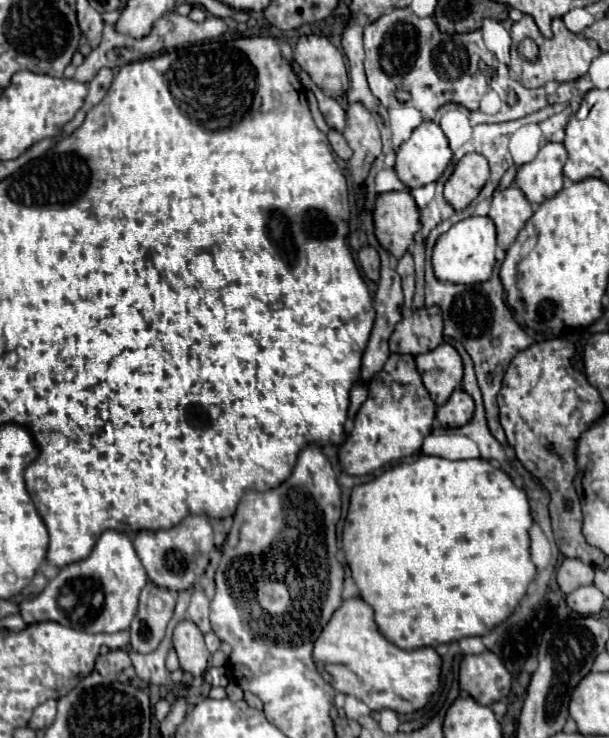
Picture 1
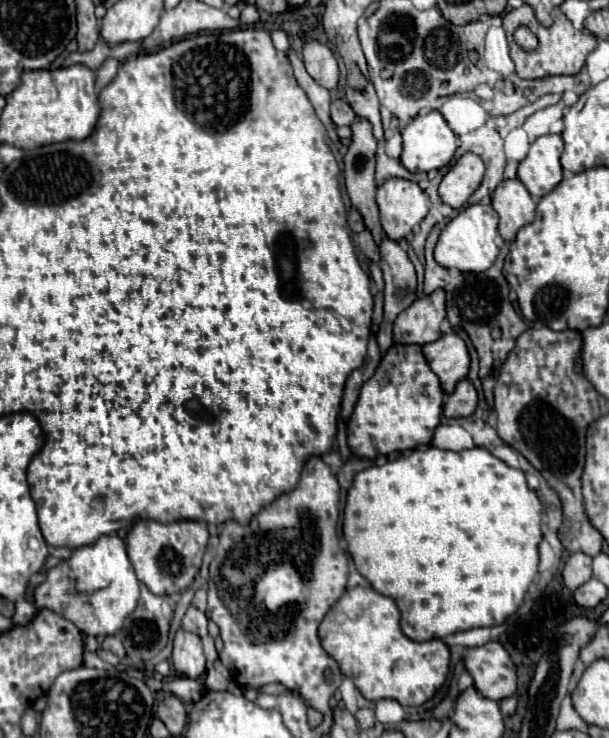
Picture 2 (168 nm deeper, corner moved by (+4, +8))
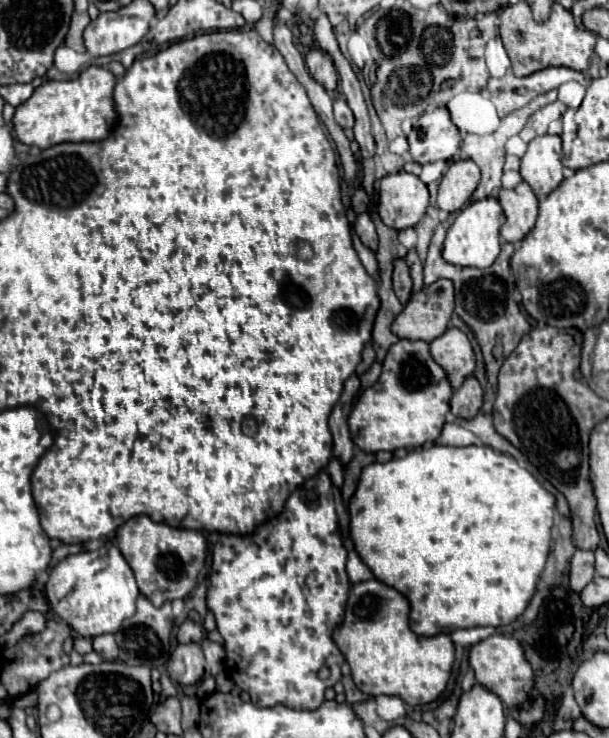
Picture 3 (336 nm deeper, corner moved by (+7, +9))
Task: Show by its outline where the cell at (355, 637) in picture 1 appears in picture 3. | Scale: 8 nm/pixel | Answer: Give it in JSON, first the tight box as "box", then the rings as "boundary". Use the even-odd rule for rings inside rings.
{"box":[333,578,455,706],"boundary":[[[377,578],[351,588],[345,622],[333,638],[351,666],[357,688],[369,696],[391,694],[411,706],[429,704],[441,696],[451,676],[455,646],[449,634],[431,638],[413,634],[409,628],[409,600]]]}

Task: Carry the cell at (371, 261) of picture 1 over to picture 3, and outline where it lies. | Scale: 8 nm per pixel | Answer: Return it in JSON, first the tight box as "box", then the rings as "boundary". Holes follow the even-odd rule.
{"box":[355,212,377,252],"boundary":[[[363,212],[363,214],[357,216],[357,220],[355,220],[355,232],[359,234],[361,242],[367,248],[371,248],[373,252],[377,250],[377,232],[375,232],[375,226],[373,226],[373,222],[371,222],[371,218],[369,218],[367,212]]]}

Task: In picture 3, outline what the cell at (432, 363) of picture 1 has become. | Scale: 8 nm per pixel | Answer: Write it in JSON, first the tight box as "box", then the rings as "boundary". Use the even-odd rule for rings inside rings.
{"box":[431,328,475,390],"boundary":[[[449,328],[443,336],[433,340],[431,356],[447,372],[453,390],[457,390],[475,370],[475,354],[471,342],[459,328]]]}

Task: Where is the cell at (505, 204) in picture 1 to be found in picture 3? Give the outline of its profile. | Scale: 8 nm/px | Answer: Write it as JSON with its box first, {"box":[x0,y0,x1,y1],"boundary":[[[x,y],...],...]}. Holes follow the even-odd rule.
{"box":[499,182,537,242],"boundary":[[[521,182],[513,190],[501,190],[499,202],[505,210],[505,224],[501,226],[501,236],[507,242],[521,242],[537,220],[537,198],[527,182]]]}

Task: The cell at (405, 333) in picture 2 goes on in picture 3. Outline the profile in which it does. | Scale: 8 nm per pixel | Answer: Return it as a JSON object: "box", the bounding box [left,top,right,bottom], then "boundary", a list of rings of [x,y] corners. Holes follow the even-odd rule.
{"box":[393,278,455,342],"boundary":[[[445,278],[439,280],[439,282],[433,282],[431,286],[425,286],[423,290],[411,294],[407,306],[403,308],[403,312],[393,322],[393,334],[399,336],[399,338],[407,338],[407,340],[433,342],[435,338],[439,338],[447,330],[453,308],[455,308],[453,282],[445,280]]]}

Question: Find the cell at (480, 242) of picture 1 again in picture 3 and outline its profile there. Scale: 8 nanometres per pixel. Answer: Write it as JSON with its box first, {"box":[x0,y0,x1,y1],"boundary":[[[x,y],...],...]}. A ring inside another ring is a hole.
{"box":[443,198,503,268],"boundary":[[[483,198],[465,206],[447,232],[447,238],[443,244],[443,258],[455,266],[489,268],[497,260],[501,250],[501,244],[499,244],[501,216],[503,216],[503,208],[497,198]]]}

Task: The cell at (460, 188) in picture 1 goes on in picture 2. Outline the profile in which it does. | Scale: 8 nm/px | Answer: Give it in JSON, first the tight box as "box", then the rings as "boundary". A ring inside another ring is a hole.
{"box":[438,153,484,209],"boundary":[[[464,153],[454,167],[442,177],[438,193],[444,203],[460,209],[468,197],[478,189],[484,177],[484,163],[474,153]]]}

